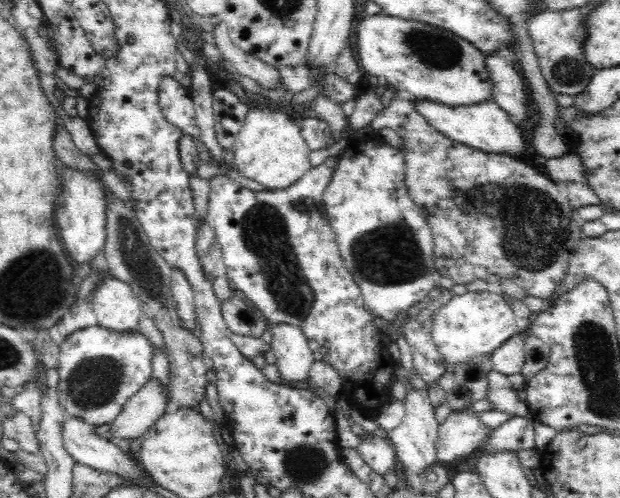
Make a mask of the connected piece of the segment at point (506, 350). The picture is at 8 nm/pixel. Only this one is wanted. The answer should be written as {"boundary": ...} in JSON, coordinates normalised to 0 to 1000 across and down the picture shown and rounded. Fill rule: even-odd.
{"boundary":[[[829,671],[818,687],[811,687],[811,693],[792,711],[795,741],[815,757],[840,749],[848,723],[847,691],[847,673],[842,671]]]}

